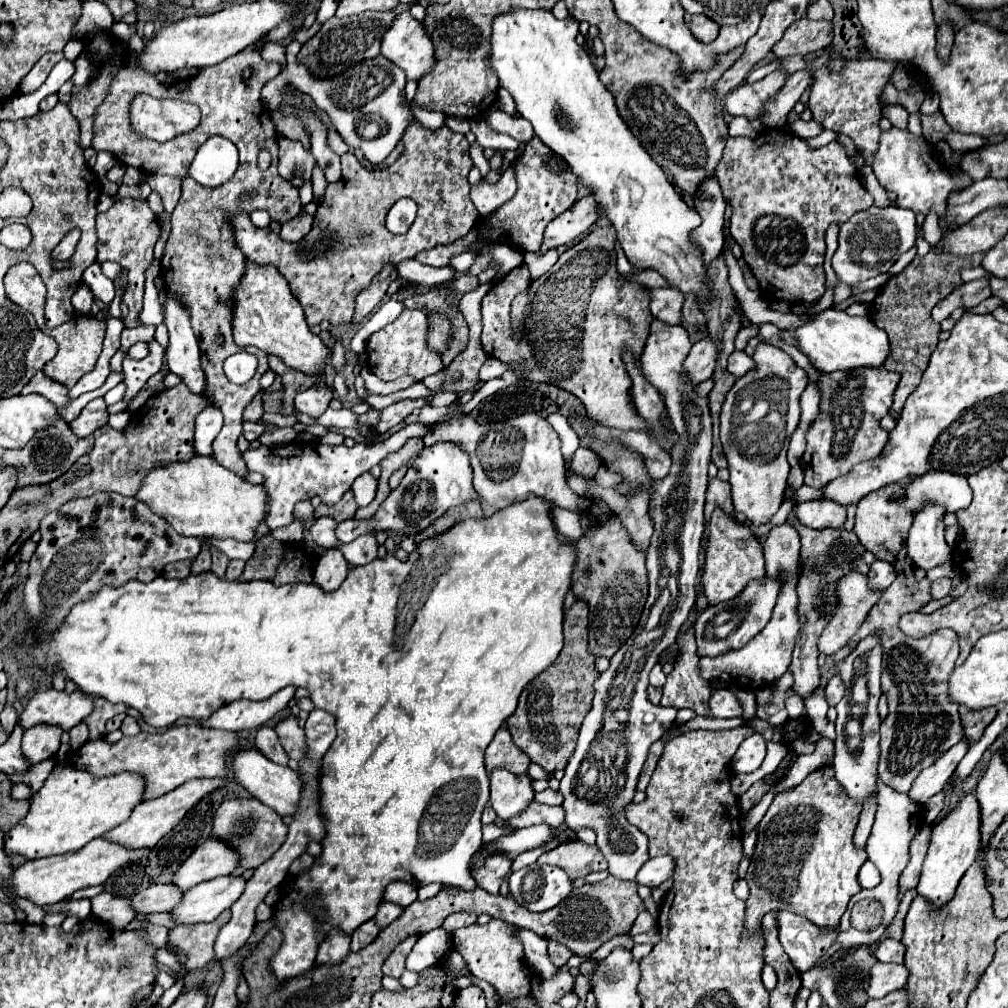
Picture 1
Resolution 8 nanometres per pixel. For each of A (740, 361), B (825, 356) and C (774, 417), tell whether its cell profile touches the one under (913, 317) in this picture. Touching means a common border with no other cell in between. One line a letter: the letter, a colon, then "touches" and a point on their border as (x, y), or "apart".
A: apart
B: touches (886, 335)
C: apart

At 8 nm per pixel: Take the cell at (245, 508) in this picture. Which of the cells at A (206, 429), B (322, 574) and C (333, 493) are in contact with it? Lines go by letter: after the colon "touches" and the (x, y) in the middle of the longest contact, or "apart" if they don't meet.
A: touches (204, 455)
B: apart
C: touches (268, 502)

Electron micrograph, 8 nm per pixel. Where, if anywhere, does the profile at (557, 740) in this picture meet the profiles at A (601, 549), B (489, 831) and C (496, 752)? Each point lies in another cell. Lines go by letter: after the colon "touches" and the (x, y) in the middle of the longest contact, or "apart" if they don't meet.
A: touches (587, 627)
B: apart
C: touches (516, 745)

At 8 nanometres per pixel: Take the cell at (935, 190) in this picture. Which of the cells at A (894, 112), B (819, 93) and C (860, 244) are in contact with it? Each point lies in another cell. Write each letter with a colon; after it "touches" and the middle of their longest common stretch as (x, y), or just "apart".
A: touches (900, 128)
B: touches (879, 143)
C: touches (905, 207)

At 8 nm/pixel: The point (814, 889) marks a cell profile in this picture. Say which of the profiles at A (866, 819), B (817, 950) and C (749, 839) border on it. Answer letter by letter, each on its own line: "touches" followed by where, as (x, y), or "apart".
A: touches (854, 832)
B: touches (808, 919)
C: touches (756, 843)

